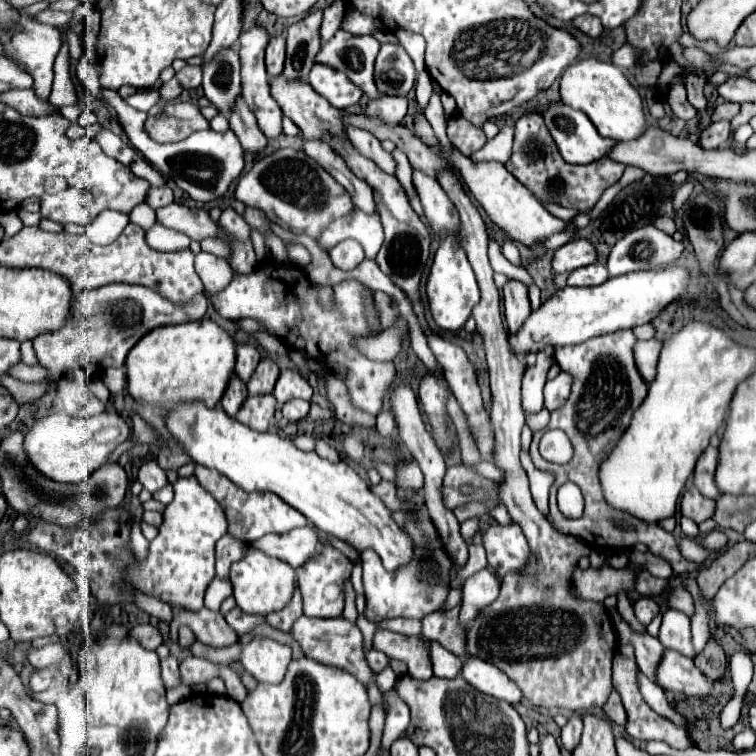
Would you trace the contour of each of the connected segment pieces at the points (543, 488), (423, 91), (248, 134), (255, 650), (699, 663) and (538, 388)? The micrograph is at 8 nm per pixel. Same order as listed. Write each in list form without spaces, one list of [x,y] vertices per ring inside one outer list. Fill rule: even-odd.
[[[524,449],[520,452],[520,462],[527,473],[528,479],[530,479],[530,491],[532,491],[536,507],[542,513],[548,513],[548,493],[550,493],[550,487],[554,485],[554,473],[552,471],[540,471],[540,469],[536,469],[532,465],[528,451],[524,451]]]
[[[422,71],[422,73],[418,73],[416,101],[422,109],[426,109],[430,103],[430,97],[432,97],[432,79],[430,79],[430,75],[426,75],[426,71]]]
[[[242,95],[236,97],[236,101],[234,101],[232,109],[230,109],[228,121],[230,121],[230,129],[236,133],[236,137],[240,139],[240,143],[242,143],[242,147],[246,151],[258,153],[258,151],[262,151],[266,147],[266,135],[258,127],[256,115],[246,105]]]
[[[254,637],[250,643],[242,643],[240,665],[256,681],[280,683],[290,661],[292,649],[270,637]]]
[[[708,641],[704,653],[700,653],[700,657],[696,657],[694,663],[710,681],[722,677],[722,673],[726,671],[726,655],[722,647],[716,645],[714,641]]]
[[[546,347],[544,351],[538,353],[538,361],[534,367],[528,367],[522,379],[522,407],[526,411],[540,411],[544,407],[544,399],[542,399],[542,389],[546,383],[546,373],[550,369],[550,365],[554,363],[552,357],[552,347]]]

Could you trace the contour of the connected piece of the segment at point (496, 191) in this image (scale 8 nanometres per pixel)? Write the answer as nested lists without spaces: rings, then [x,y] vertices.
[[[418,115],[416,119],[416,133],[420,135],[420,139],[434,147],[434,149],[440,149],[442,155],[462,173],[462,179],[466,181],[466,187],[468,191],[474,195],[474,199],[482,205],[482,209],[486,211],[486,215],[490,217],[490,221],[494,225],[500,227],[500,231],[504,231],[512,241],[516,243],[522,243],[524,247],[528,249],[542,249],[542,243],[552,237],[554,233],[558,231],[564,231],[566,229],[566,221],[554,217],[512,173],[506,171],[506,167],[502,163],[496,163],[496,161],[488,161],[488,163],[472,163],[468,157],[464,157],[460,151],[454,151],[452,155],[448,155],[436,141],[434,137],[434,131],[432,127],[428,125],[428,121],[424,119],[424,115]]]

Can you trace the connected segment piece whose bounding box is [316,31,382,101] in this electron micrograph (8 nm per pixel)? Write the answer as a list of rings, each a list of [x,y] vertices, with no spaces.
[[[336,31],[330,41],[322,43],[316,63],[342,71],[354,85],[358,85],[370,101],[382,97],[374,85],[374,59],[380,49],[374,37],[356,37],[344,31]]]

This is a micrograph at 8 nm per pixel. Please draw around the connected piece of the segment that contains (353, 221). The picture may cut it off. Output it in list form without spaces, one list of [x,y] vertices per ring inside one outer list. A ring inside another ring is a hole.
[[[356,207],[352,209],[352,213],[334,219],[330,225],[326,225],[316,241],[322,251],[330,251],[334,245],[338,245],[344,239],[356,239],[364,247],[368,257],[374,259],[384,241],[380,215],[366,213]]]

